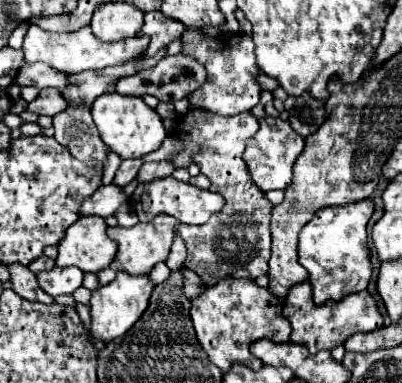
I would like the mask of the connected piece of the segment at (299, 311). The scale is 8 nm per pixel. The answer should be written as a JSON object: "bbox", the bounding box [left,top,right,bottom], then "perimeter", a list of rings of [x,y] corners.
{"bbox":[284,282,384,354],"perimeter":[[[302,282],[290,288],[286,296],[284,316],[292,322],[290,340],[296,344],[304,344],[310,350],[310,354],[316,354],[318,350],[332,350],[336,346],[342,346],[352,334],[372,332],[384,326],[384,318],[378,312],[376,298],[370,296],[368,290],[350,294],[342,302],[326,301],[321,305],[316,305],[312,300],[310,282]]]}

